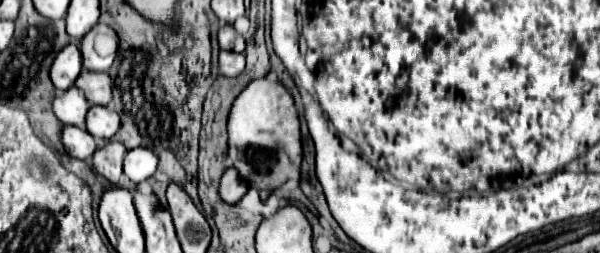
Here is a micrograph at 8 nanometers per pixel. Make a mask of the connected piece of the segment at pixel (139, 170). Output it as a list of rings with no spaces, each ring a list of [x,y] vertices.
[[[134,148],[124,158],[124,174],[134,182],[146,182],[158,166],[158,156],[148,148]]]

